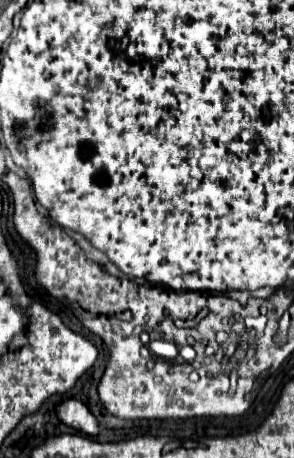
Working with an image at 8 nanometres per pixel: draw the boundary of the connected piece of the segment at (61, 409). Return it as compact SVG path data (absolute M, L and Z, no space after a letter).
M74 398L64 400L58 406L58 416L66 426L72 426L86 436L98 436L98 432L100 432L98 420L92 416L92 412L80 400L74 400Z

